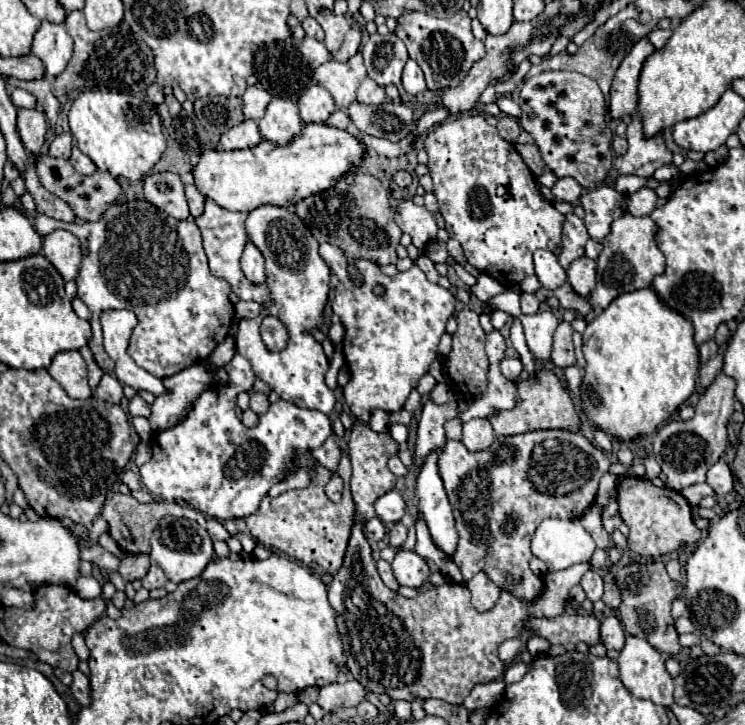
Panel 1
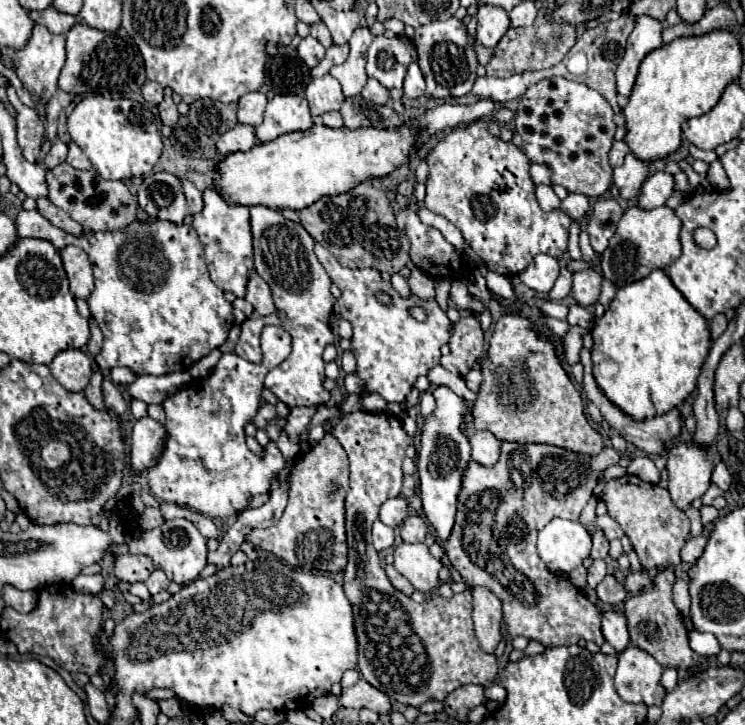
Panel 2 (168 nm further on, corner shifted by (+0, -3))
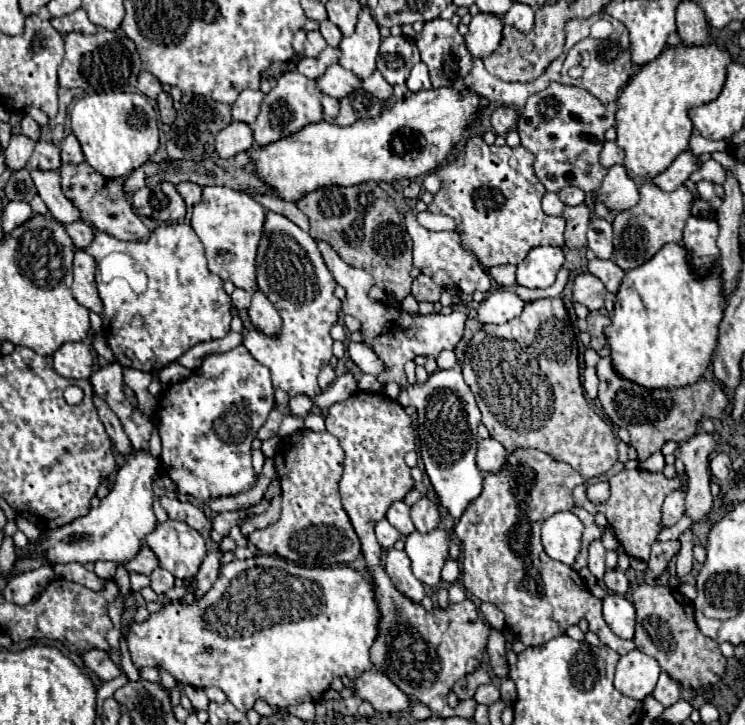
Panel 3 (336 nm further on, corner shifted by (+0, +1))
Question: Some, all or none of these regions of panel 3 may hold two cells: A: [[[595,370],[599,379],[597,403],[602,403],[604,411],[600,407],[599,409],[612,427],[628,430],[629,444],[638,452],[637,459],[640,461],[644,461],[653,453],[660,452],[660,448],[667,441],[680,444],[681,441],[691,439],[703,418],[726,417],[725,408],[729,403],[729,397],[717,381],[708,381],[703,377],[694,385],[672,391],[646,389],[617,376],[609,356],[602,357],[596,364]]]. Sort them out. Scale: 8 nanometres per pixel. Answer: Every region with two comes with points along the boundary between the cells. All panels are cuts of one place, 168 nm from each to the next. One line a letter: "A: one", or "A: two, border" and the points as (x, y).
A: one

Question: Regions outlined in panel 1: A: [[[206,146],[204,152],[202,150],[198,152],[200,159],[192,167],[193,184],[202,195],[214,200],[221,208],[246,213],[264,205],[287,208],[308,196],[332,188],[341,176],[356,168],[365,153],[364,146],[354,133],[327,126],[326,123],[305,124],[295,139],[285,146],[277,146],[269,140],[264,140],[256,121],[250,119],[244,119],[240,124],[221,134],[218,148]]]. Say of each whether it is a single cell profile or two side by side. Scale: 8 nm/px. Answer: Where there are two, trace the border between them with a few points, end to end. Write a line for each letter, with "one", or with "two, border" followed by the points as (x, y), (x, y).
A: two, border (263, 139), (252, 147), (242, 149), (226, 150), (218, 147)

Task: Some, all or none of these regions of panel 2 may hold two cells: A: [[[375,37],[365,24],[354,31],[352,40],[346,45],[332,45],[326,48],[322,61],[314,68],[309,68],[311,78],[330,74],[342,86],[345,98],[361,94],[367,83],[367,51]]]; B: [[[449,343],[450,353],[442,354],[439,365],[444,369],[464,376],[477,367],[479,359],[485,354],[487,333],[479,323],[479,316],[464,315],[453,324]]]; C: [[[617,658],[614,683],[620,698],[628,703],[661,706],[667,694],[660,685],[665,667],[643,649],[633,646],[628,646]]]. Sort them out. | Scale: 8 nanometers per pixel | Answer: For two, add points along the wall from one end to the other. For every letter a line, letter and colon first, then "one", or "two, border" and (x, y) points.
A: two, border (349, 44), (347, 57), (341, 63), (336, 64), (329, 73)
B: one
C: one

